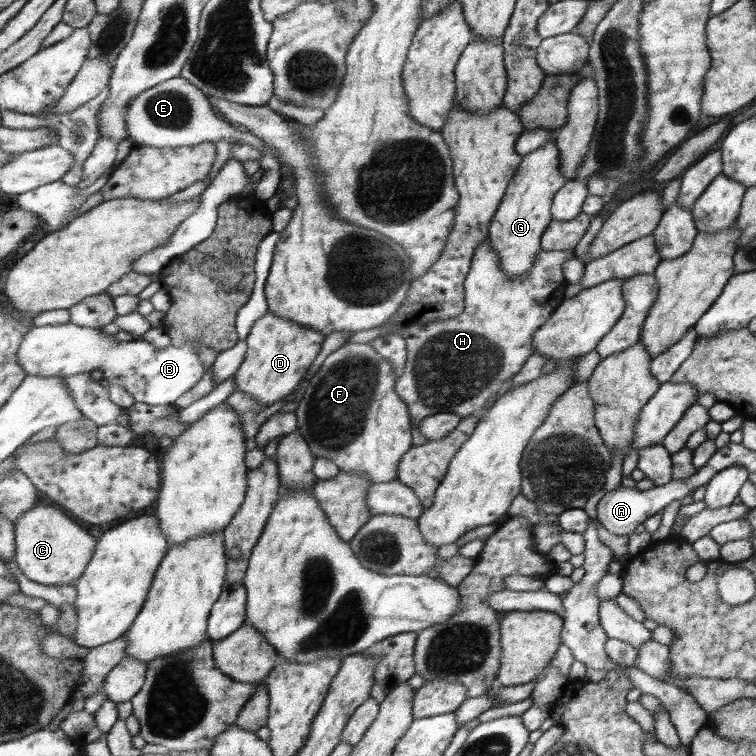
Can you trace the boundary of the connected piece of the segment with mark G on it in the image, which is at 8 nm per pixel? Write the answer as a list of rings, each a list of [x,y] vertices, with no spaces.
[[[555,136],[542,148],[524,156],[519,165],[520,172],[515,172],[516,180],[512,180],[512,184],[508,183],[508,196],[503,196],[504,204],[500,204],[491,224],[491,243],[500,255],[500,268],[508,277],[524,275],[536,263],[542,249],[543,232],[553,219],[551,206],[554,196],[567,183],[559,169],[559,148],[556,147]]]

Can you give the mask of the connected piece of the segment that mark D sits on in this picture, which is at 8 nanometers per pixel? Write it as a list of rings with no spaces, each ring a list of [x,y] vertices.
[[[269,313],[260,318],[249,339],[249,353],[236,377],[237,390],[251,394],[265,406],[288,398],[301,384],[323,351],[326,335],[289,318]]]

